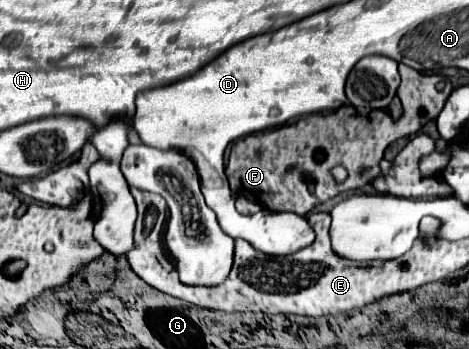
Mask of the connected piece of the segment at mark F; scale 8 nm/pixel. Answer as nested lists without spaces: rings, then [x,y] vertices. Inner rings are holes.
[[[399,65],[399,75],[401,85],[397,95],[403,103],[403,117],[399,121],[393,121],[383,111],[369,111],[363,115],[363,111],[345,105],[333,113],[307,115],[295,123],[235,141],[225,165],[225,175],[229,177],[233,193],[259,201],[271,211],[293,211],[307,215],[321,201],[327,201],[349,189],[365,187],[369,183],[367,171],[377,167],[379,175],[379,161],[385,147],[401,137],[417,133],[427,119],[437,117],[453,91],[451,83],[443,77],[421,75],[407,65]],[[287,165],[295,165],[295,169],[287,171]],[[335,165],[343,165],[349,171],[349,177],[343,183],[335,181],[331,175]]]

